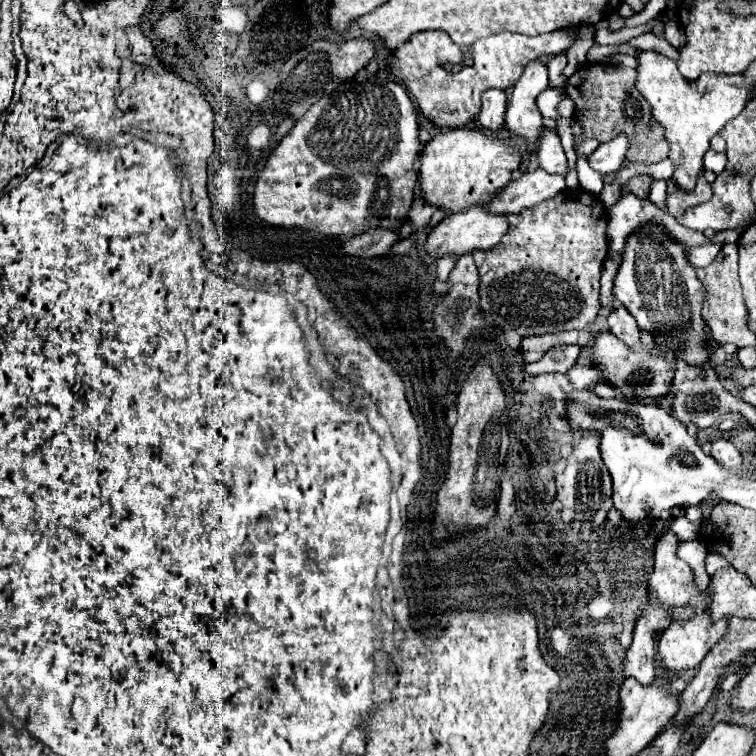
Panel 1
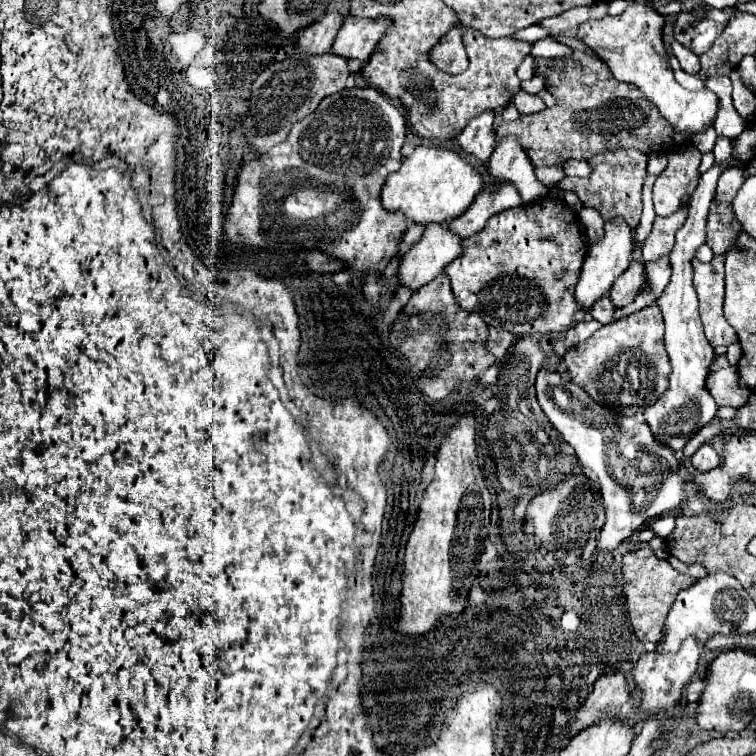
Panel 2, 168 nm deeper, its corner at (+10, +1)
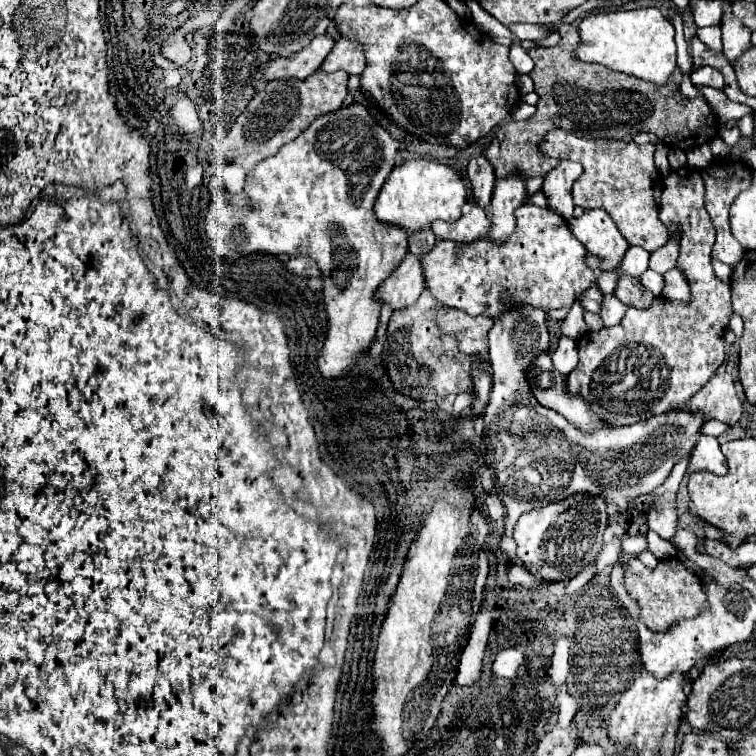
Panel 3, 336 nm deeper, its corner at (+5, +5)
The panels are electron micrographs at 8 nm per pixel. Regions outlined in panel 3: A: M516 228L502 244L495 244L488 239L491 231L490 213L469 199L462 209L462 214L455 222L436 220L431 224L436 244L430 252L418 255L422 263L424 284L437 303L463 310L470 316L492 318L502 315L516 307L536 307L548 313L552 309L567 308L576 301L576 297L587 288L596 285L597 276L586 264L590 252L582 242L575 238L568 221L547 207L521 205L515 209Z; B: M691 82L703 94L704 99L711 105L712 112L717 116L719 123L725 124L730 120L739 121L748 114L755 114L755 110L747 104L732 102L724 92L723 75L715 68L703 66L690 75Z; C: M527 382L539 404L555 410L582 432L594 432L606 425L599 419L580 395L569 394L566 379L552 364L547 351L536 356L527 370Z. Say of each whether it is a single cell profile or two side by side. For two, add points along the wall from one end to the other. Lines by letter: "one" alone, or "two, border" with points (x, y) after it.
A: two, border (487, 239), (479, 237), (469, 243), (451, 240), (436, 241)
B: two, border (695, 86), (710, 86), (723, 91)
C: one

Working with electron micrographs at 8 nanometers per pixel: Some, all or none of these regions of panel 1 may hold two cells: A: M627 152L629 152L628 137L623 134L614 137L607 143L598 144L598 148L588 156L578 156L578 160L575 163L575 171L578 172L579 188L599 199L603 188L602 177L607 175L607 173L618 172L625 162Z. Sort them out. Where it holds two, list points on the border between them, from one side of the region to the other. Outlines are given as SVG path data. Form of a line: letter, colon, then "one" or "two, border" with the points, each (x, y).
A: two, border (587, 156), (586, 159), (589, 165), (602, 176)

